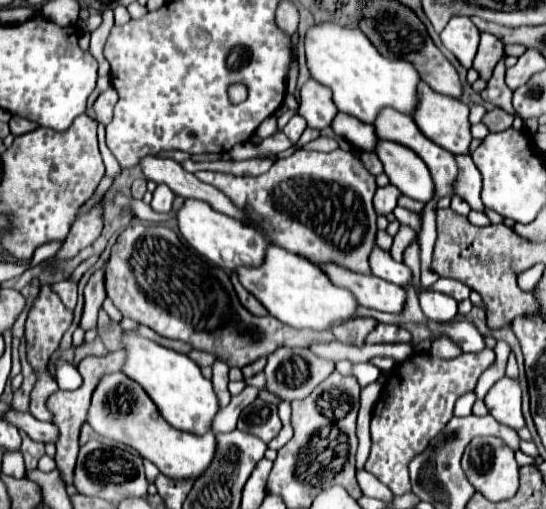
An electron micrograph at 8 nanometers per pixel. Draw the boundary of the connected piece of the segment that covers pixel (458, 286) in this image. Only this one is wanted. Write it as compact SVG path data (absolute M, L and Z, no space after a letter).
M440 278L440 280L432 286L432 290L444 292L444 294L456 298L458 302L464 300L464 298L468 298L468 294L470 294L470 288L468 288L468 286L462 284L462 282L456 282L456 280L452 280L452 278Z

